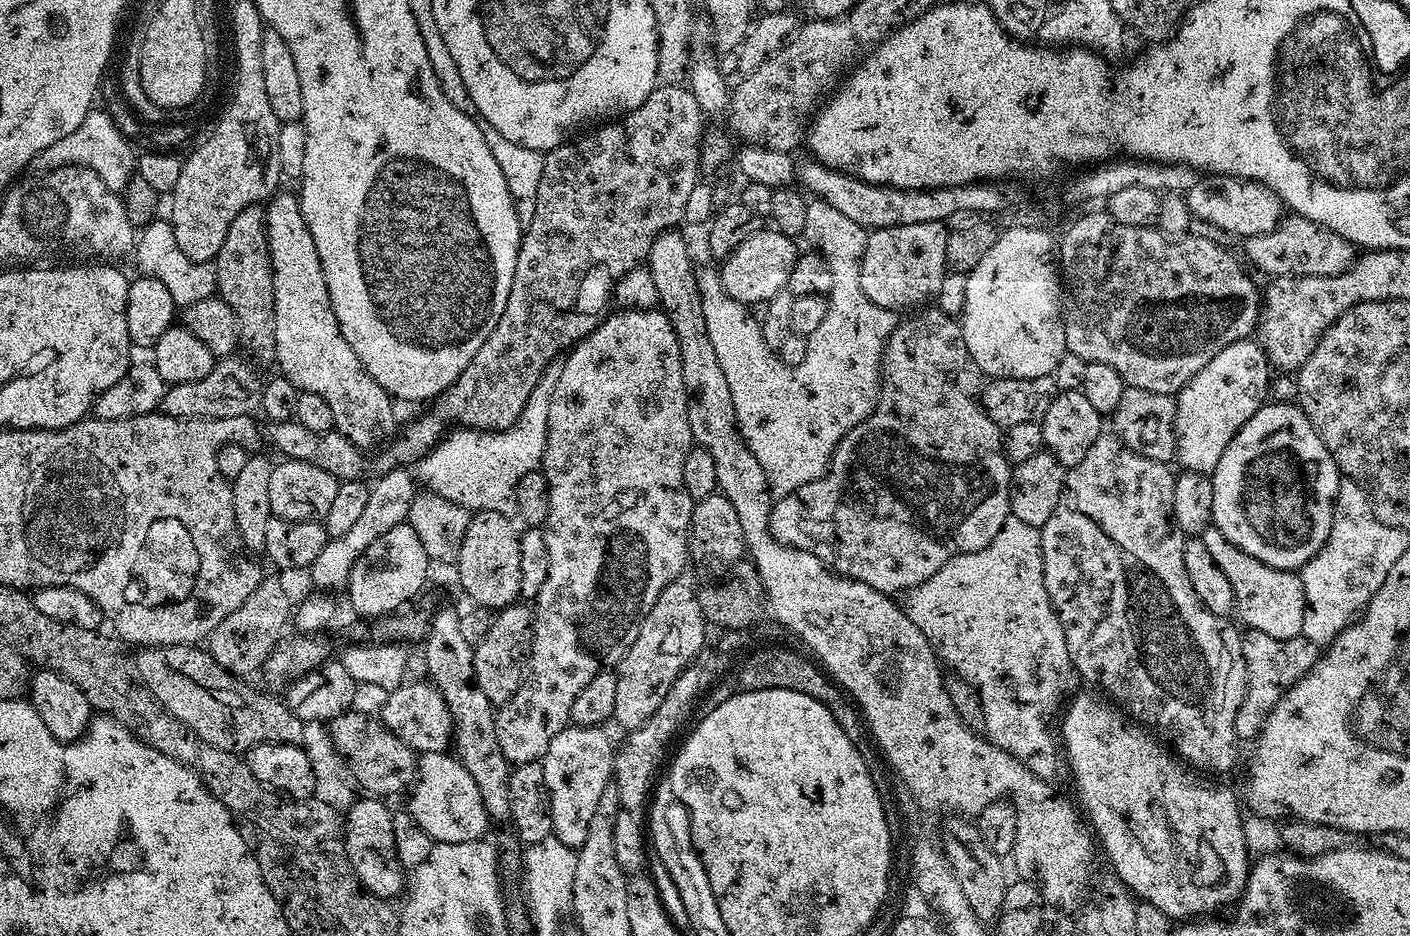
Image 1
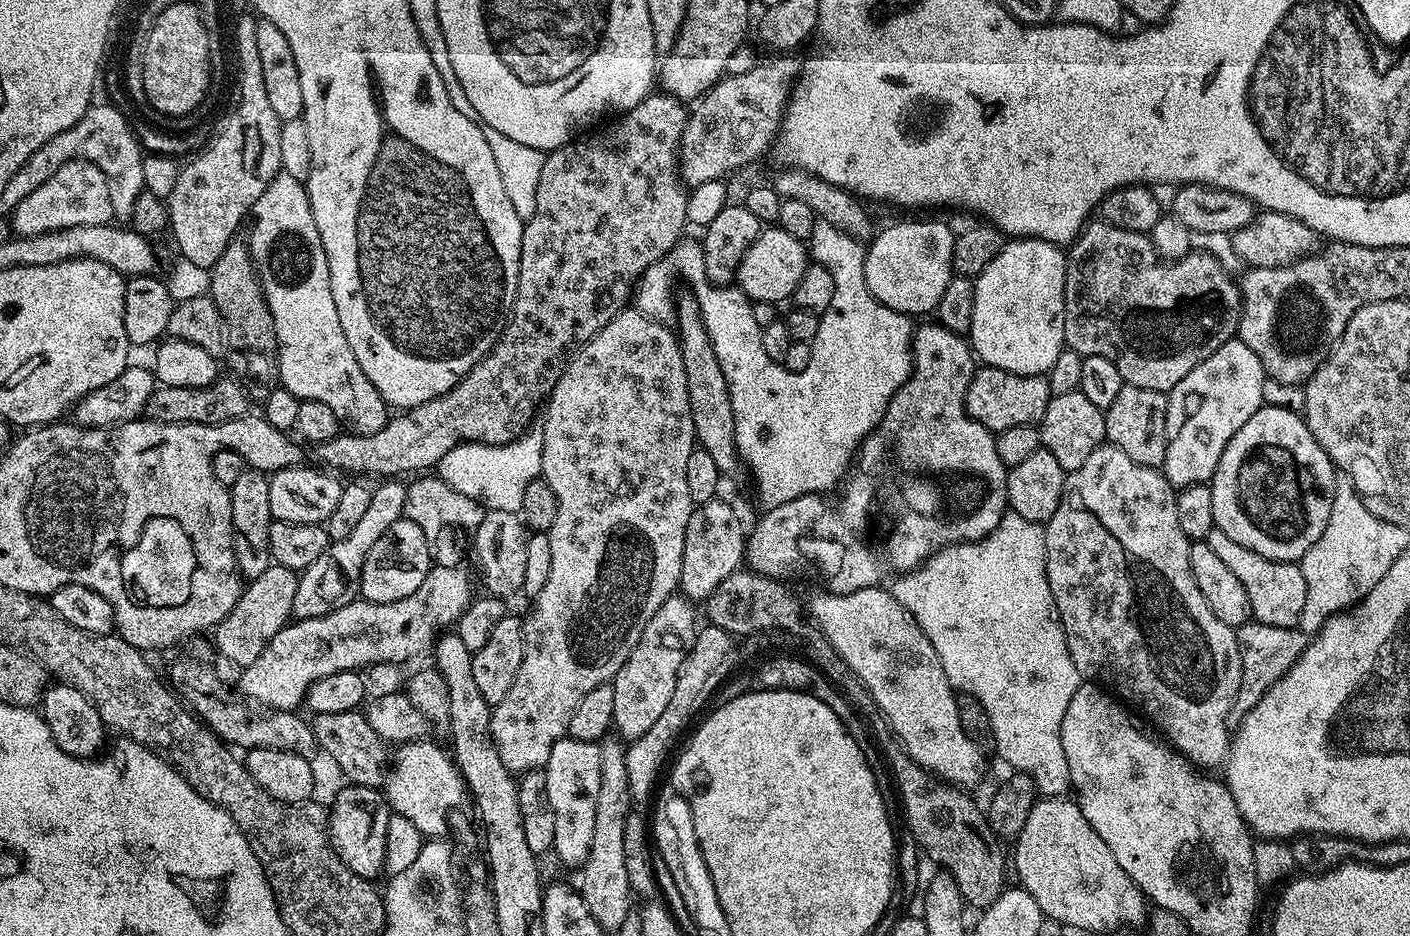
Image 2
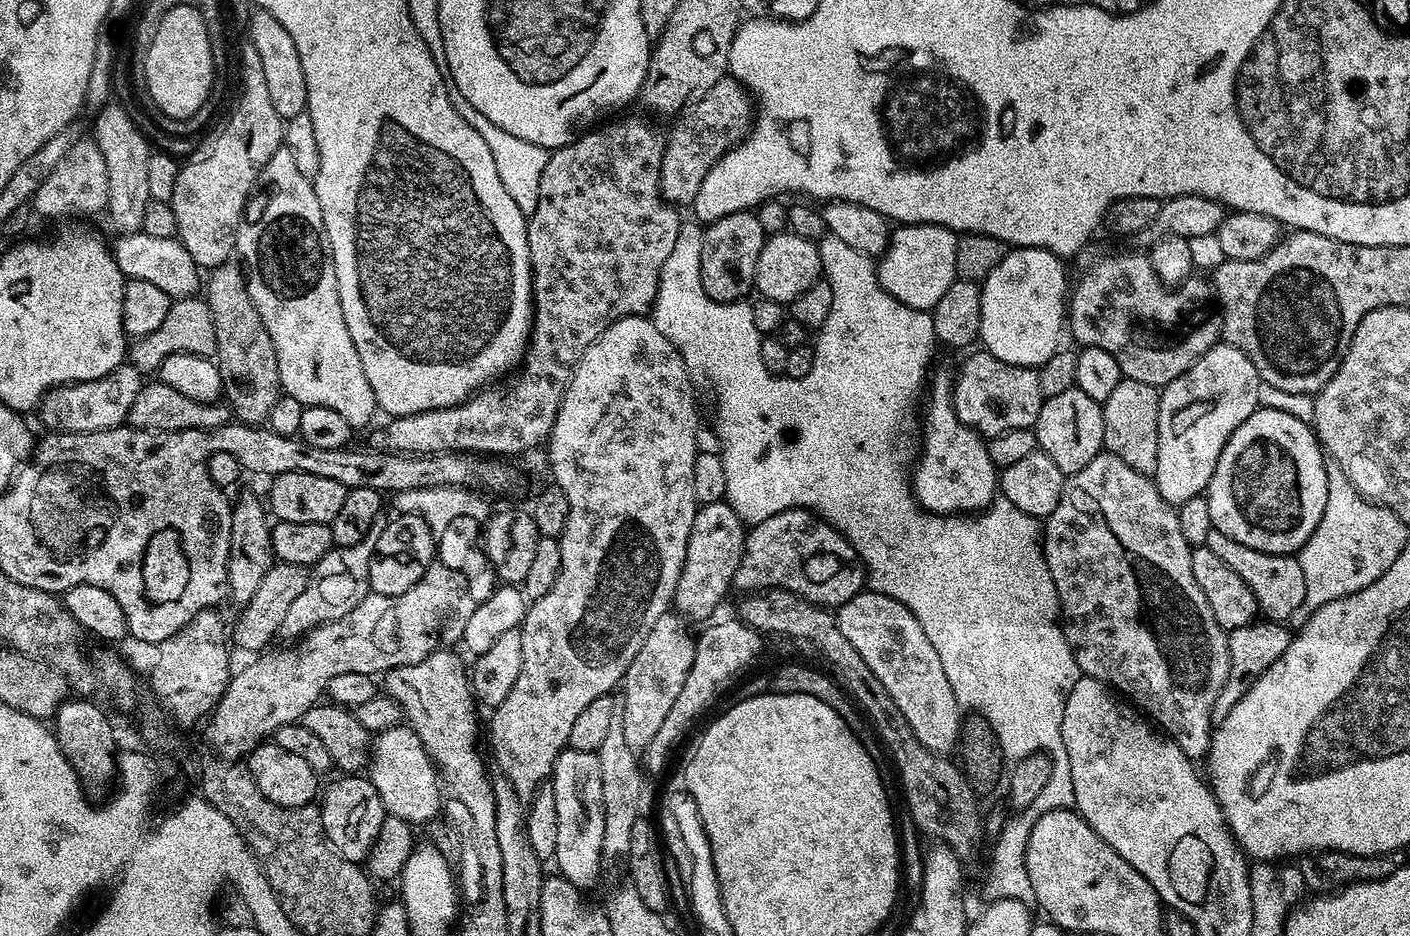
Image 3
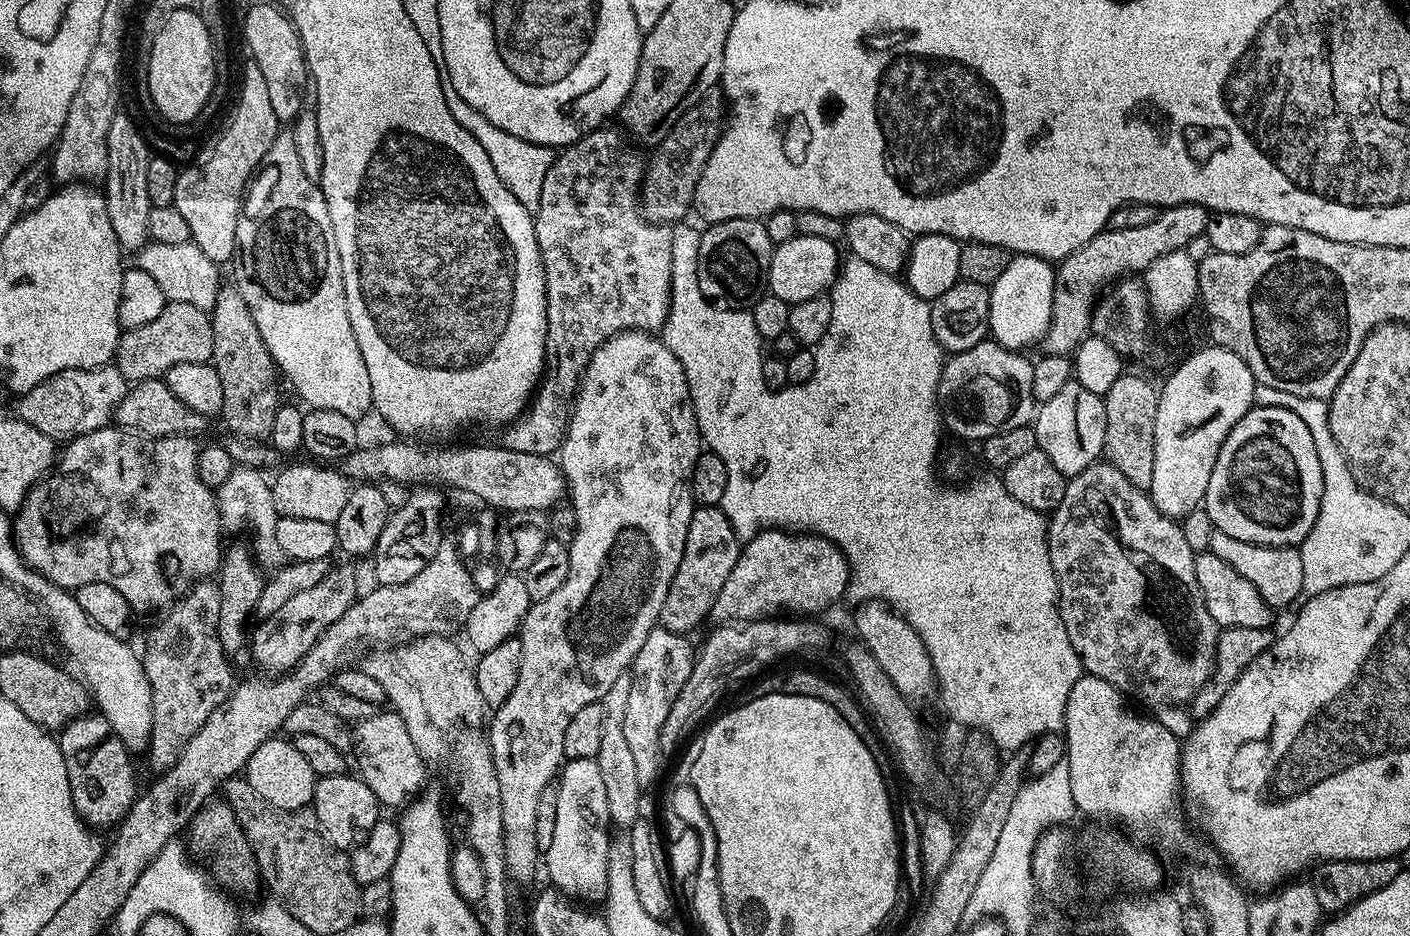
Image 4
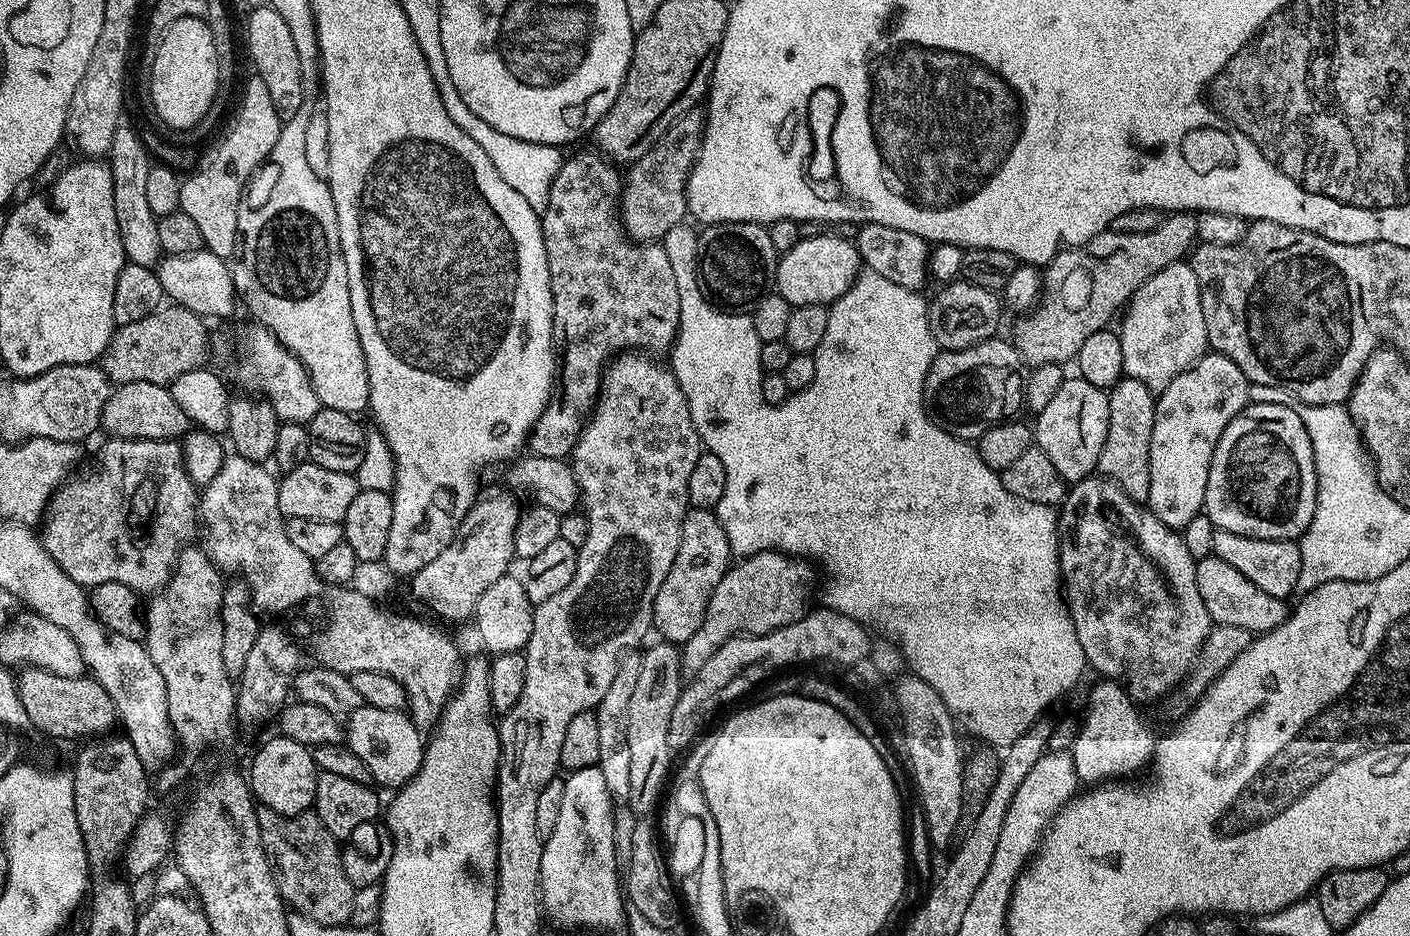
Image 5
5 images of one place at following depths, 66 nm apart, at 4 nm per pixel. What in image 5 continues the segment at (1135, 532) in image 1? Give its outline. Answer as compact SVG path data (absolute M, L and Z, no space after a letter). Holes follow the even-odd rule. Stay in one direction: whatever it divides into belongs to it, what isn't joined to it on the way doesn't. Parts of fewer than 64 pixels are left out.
M1099 474L1088 476L1085 480L1075 481L1067 489L1063 504L1058 508L1058 539L1060 542L1060 578L1062 581L1062 595L1068 605L1068 613L1074 622L1074 634L1078 634L1078 642L1082 646L1082 654L1087 667L1092 668L1105 680L1113 680L1121 684L1126 694L1132 700L1143 702L1167 693L1177 682L1183 681L1188 675L1195 659L1200 654L1200 648L1206 642L1208 632L1212 629L1212 619L1202 602L1202 594L1198 594L1196 581L1196 561L1192 559L1190 550L1186 550L1183 535L1177 529L1163 524L1156 517L1152 509L1139 500L1132 500L1125 494L1124 488L1118 486L1108 477Z

